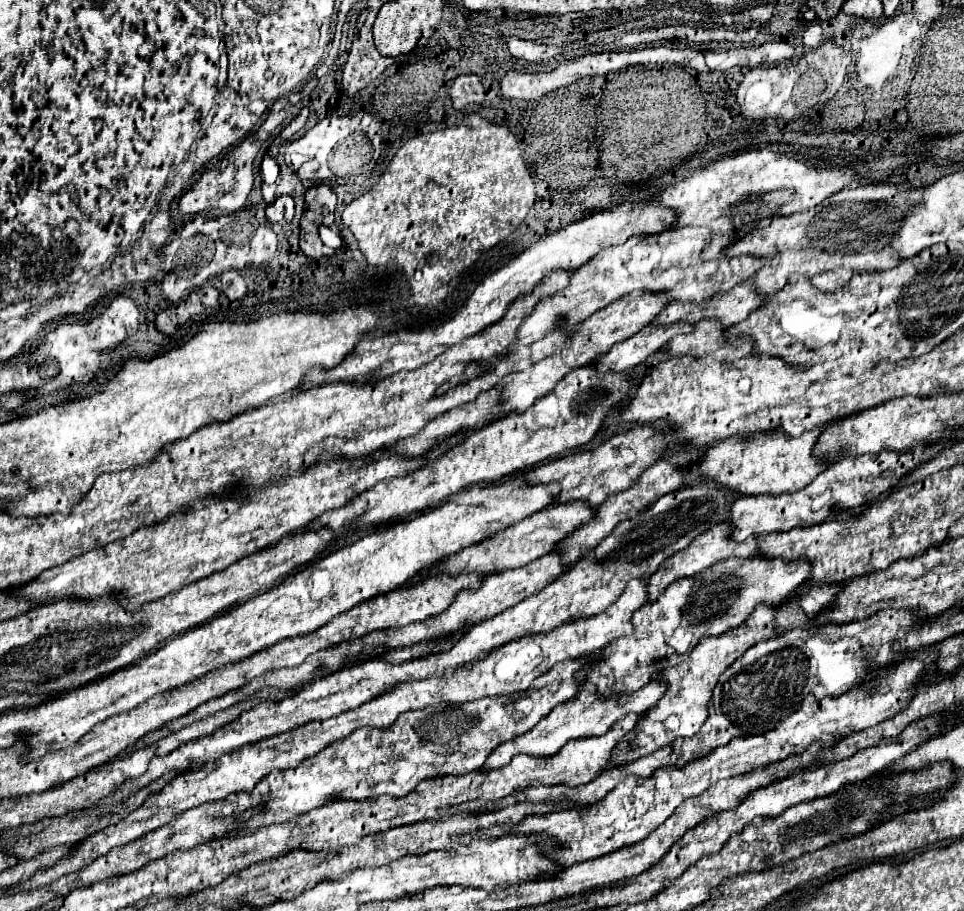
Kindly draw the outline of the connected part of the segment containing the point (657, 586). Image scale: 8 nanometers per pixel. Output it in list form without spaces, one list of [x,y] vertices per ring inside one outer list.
[[[719,523],[711,529],[707,529],[703,535],[697,535],[689,547],[685,547],[683,551],[677,551],[675,555],[667,557],[661,567],[649,575],[647,579],[647,603],[653,603],[661,591],[665,591],[667,585],[671,585],[675,579],[681,579],[681,577],[691,577],[691,575],[697,575],[701,573],[703,569],[711,567],[713,563],[719,563],[719,561],[725,561],[725,559],[731,559],[731,557],[751,557],[755,555],[755,537],[753,539],[747,539],[743,543],[731,543],[727,539],[727,523]]]

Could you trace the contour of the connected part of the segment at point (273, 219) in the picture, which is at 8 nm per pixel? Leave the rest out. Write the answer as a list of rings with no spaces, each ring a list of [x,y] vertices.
[[[289,195],[277,197],[269,207],[267,207],[267,221],[269,223],[289,223],[293,219],[293,199]]]

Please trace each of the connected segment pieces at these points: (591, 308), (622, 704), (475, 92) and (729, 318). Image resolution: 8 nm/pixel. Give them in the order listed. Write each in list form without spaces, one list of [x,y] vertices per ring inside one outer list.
[[[683,227],[683,229],[677,229],[677,231],[663,231],[663,233],[653,233],[653,235],[635,235],[635,237],[627,239],[623,245],[617,245],[617,247],[611,247],[611,249],[605,249],[605,251],[597,253],[595,257],[591,257],[587,263],[583,263],[579,269],[575,269],[571,273],[569,285],[565,289],[557,291],[555,295],[543,297],[533,307],[531,315],[527,315],[523,319],[523,323],[519,325],[517,341],[511,343],[507,347],[507,351],[515,351],[517,347],[523,347],[523,345],[533,345],[535,341],[555,333],[555,329],[565,329],[565,331],[573,329],[581,321],[585,321],[589,315],[593,315],[595,311],[603,309],[605,305],[609,305],[617,297],[623,297],[631,291],[635,291],[635,289],[645,289],[645,291],[651,291],[651,293],[655,293],[655,291],[659,293],[659,291],[663,291],[663,279],[667,281],[667,285],[669,285],[669,281],[679,283],[679,253],[699,253],[707,241],[709,241],[709,229],[705,229],[705,227]]]
[[[647,683],[645,687],[641,687],[639,691],[635,691],[631,695],[619,695],[619,699],[607,699],[607,701],[599,703],[599,699],[595,699],[595,687],[583,687],[575,699],[559,703],[531,731],[525,731],[505,743],[501,743],[499,747],[495,747],[495,751],[487,757],[485,765],[479,771],[493,771],[497,767],[505,767],[507,763],[511,763],[513,755],[517,755],[517,753],[525,753],[531,757],[555,755],[571,739],[603,735],[613,727],[615,721],[623,719],[625,715],[647,711],[647,707],[651,707],[651,703],[655,703],[655,699],[659,699],[661,693],[663,693],[663,687],[659,687],[659,683]]]
[[[461,75],[453,81],[451,91],[449,91],[451,99],[453,99],[453,107],[455,109],[465,109],[467,105],[485,105],[485,89],[479,81],[477,75]]]
[[[745,281],[721,295],[719,301],[715,305],[709,305],[705,313],[709,319],[719,321],[723,327],[731,327],[745,321],[749,313],[755,311],[759,305],[763,305],[763,297],[755,293],[751,281]]]

